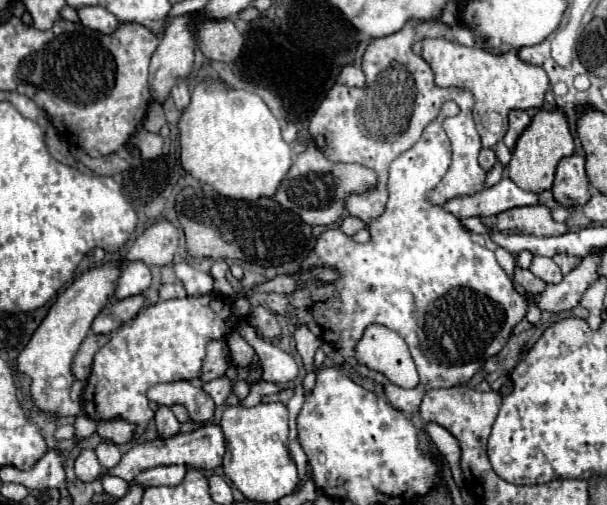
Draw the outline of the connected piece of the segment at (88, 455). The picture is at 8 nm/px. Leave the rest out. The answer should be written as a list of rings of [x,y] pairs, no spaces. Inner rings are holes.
[[[82,449],[80,451],[80,455],[76,457],[74,469],[76,469],[76,477],[80,481],[84,481],[84,483],[94,481],[104,471],[102,465],[100,465],[100,461],[98,461],[98,457],[96,457],[96,453],[92,449]]]

